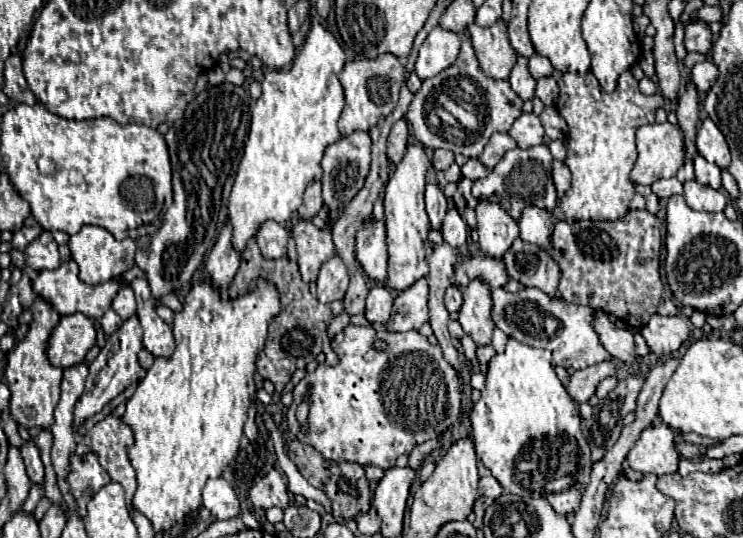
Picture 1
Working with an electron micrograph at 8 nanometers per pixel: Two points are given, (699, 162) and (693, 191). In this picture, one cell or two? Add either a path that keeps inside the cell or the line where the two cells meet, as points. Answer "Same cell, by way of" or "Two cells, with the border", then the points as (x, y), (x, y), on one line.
Two cells, with the border (695, 178), (700, 183), (703, 183), (708, 187), (712, 187), (712, 189), (723, 190)

